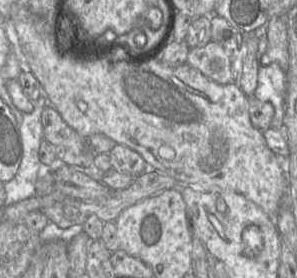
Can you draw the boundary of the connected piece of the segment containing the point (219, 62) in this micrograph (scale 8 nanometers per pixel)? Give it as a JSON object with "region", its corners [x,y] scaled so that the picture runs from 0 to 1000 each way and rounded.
{"region":[[[724,147],[640,173],[626,227],[734,302],[785,295],[774,212],[754,169]]]}

